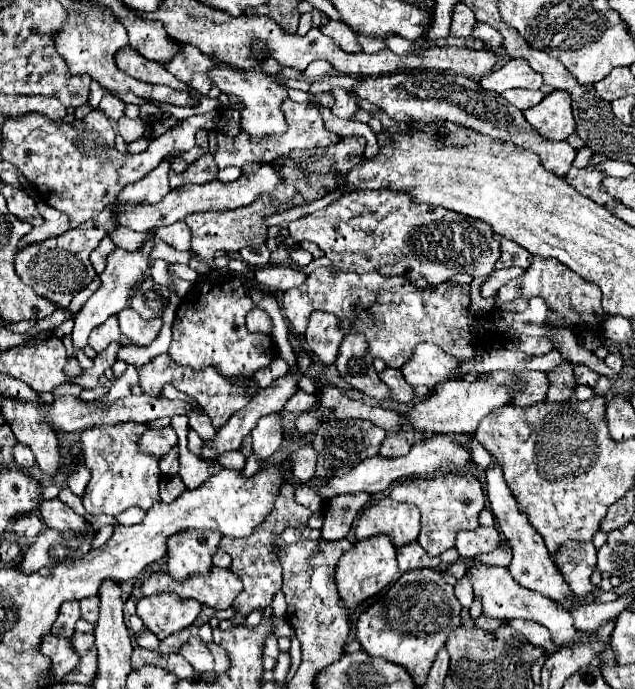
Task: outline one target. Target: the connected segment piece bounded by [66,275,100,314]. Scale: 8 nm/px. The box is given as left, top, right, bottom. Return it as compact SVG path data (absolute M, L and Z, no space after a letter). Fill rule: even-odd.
M97 275L92 283L86 287L86 289L83 289L80 291L80 293L76 293L76 295L74 295L70 305L66 308L66 310L72 314L78 313L78 311L80 311L80 309L85 305L88 298L94 293L94 291L96 291L96 289L98 289L99 286L100 279Z

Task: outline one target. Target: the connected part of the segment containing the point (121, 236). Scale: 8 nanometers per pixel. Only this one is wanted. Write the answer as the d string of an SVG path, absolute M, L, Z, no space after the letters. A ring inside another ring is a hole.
M118 227L116 233L110 233L110 239L114 239L116 245L120 245L124 249L138 249L138 245L144 241L144 237L146 237L146 233L136 233L126 227Z

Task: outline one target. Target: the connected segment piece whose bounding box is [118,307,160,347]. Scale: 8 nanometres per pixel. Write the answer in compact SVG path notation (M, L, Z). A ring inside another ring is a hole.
M132 307L122 309L122 313L118 313L118 321L120 321L120 331L134 343L134 345L150 345L160 327L152 327L150 321L144 321Z

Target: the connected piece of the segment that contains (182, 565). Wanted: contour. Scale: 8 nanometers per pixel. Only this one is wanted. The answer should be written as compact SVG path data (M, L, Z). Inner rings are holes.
M200 529L176 533L168 541L168 573L180 581L190 575L210 571L212 555L216 553L220 539L220 533Z

